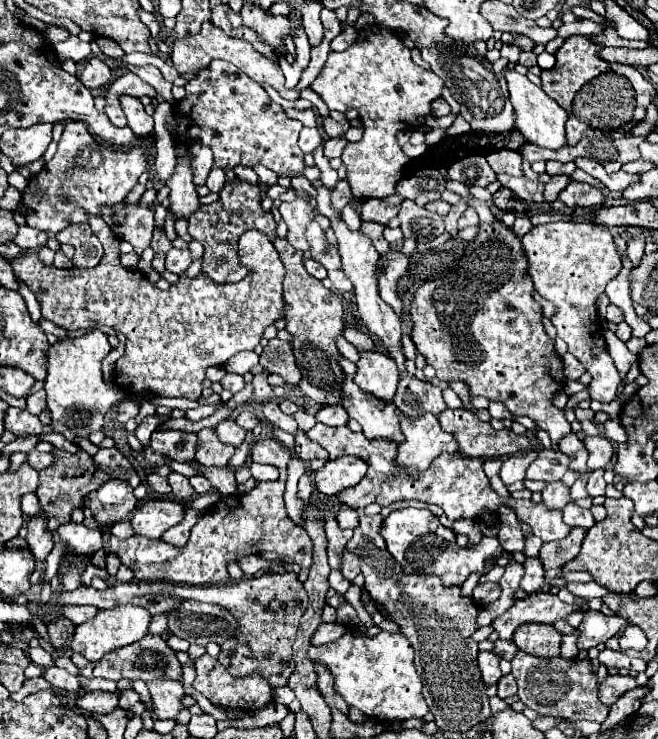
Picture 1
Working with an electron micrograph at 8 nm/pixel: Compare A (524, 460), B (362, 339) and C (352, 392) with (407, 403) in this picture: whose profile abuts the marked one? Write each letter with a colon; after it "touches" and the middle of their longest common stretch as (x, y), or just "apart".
A: apart
B: apart
C: touches (396, 407)

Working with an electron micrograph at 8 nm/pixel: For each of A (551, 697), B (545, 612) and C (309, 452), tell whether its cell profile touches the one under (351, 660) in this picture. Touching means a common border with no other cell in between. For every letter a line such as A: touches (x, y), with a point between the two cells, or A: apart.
A: apart
B: apart
C: apart

